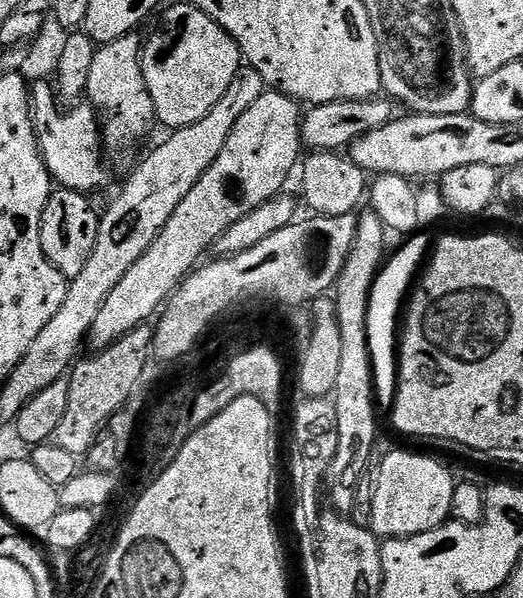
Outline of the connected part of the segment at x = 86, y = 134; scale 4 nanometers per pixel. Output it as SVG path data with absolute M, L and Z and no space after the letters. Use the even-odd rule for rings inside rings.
M41 82L38 86L34 85L31 90L31 109L35 119L37 128L37 142L41 146L41 155L45 157L45 163L49 169L49 177L53 179L58 187L67 190L79 190L82 192L90 192L96 186L101 186L105 182L105 166L101 163L101 142L103 146L103 134L99 129L99 114L92 105L77 106L81 104L73 104L69 110L69 114L64 114L57 107L59 103L58 95L55 93L54 87L49 86L45 82Z

